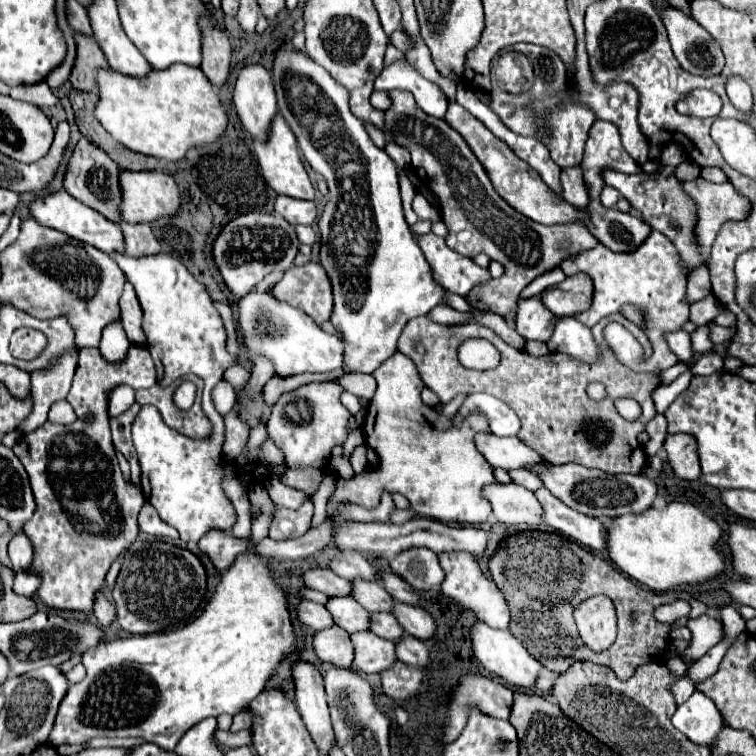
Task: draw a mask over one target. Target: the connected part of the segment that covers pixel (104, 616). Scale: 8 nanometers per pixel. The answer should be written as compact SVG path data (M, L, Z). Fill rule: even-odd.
M99 591L95 595L95 603L93 603L93 615L97 617L101 627L107 627L113 619L115 619L115 605L105 597L103 591Z

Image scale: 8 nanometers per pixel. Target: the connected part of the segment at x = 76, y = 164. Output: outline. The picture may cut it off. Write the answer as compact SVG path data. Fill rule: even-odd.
M81 137L69 157L69 165L63 177L63 187L69 195L85 203L87 207L99 211L109 221L119 221L119 167L109 159L105 151L91 145L89 139Z

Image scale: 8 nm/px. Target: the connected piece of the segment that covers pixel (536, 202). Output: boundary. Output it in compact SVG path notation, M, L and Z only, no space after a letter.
M449 101L449 109L445 113L445 121L467 141L467 145L471 147L471 151L475 153L475 157L479 159L479 163L487 169L487 175L495 187L495 191L507 199L507 203L519 211L521 215L541 223L541 225L557 225L557 223L569 223L577 219L577 213L571 205L567 205L563 201L563 197L557 197L555 191L551 191L541 175L531 169L525 161L521 161L513 149L509 149L507 143L503 143L501 139L497 139L477 117L473 117L465 107L461 107L455 101Z

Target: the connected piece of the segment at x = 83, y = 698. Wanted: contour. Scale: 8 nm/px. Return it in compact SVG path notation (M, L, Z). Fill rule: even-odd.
M241 553L235 563L223 573L221 583L217 585L215 595L211 597L211 601L203 607L203 611L185 627L175 629L171 633L151 633L151 635L133 635L127 639L117 639L117 641L107 641L101 643L99 647L87 651L87 655L83 655L83 665L87 669L87 675L81 683L71 685L67 691L67 699L63 699L63 707L59 707L59 719L55 721L55 731L51 731L49 735L49 743L51 745L63 745L63 743L83 743L85 739L93 739L93 729L139 729L139 737L145 739L147 743L155 743L159 745L163 751L173 751L175 745L179 743L179 739L187 733L187 729L191 729L195 723L203 721L205 717L217 717L221 713L229 713L229 715L237 715L245 709L249 709L251 699L255 699L265 683L269 681L271 673L275 671L277 663L295 647L295 633L291 627L291 619L289 619L289 609L285 603L285 593L281 589L281 585L277 583L275 577L271 577L265 557L261 555L253 555L253 553Z

